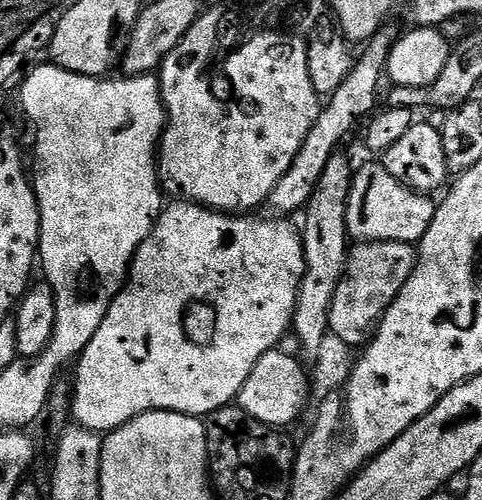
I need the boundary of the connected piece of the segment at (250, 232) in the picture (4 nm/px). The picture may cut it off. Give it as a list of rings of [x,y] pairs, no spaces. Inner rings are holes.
[[[176,200],[164,208],[150,235],[141,243],[131,260],[131,272],[122,291],[113,299],[101,327],[97,327],[97,335],[93,335],[89,347],[85,347],[82,357],[78,358],[74,366],[73,400],[69,405],[69,413],[78,428],[92,429],[94,433],[106,435],[114,429],[120,429],[133,418],[158,409],[203,419],[219,409],[228,408],[238,398],[241,387],[245,387],[245,379],[249,379],[249,371],[257,367],[257,359],[261,359],[261,355],[265,355],[270,349],[276,348],[280,344],[279,340],[286,333],[288,336],[292,332],[299,284],[307,270],[300,230],[296,226],[294,229],[290,225],[292,222],[287,219],[255,216],[259,215],[228,215],[207,209],[204,205],[192,205],[190,201],[181,200]]]

